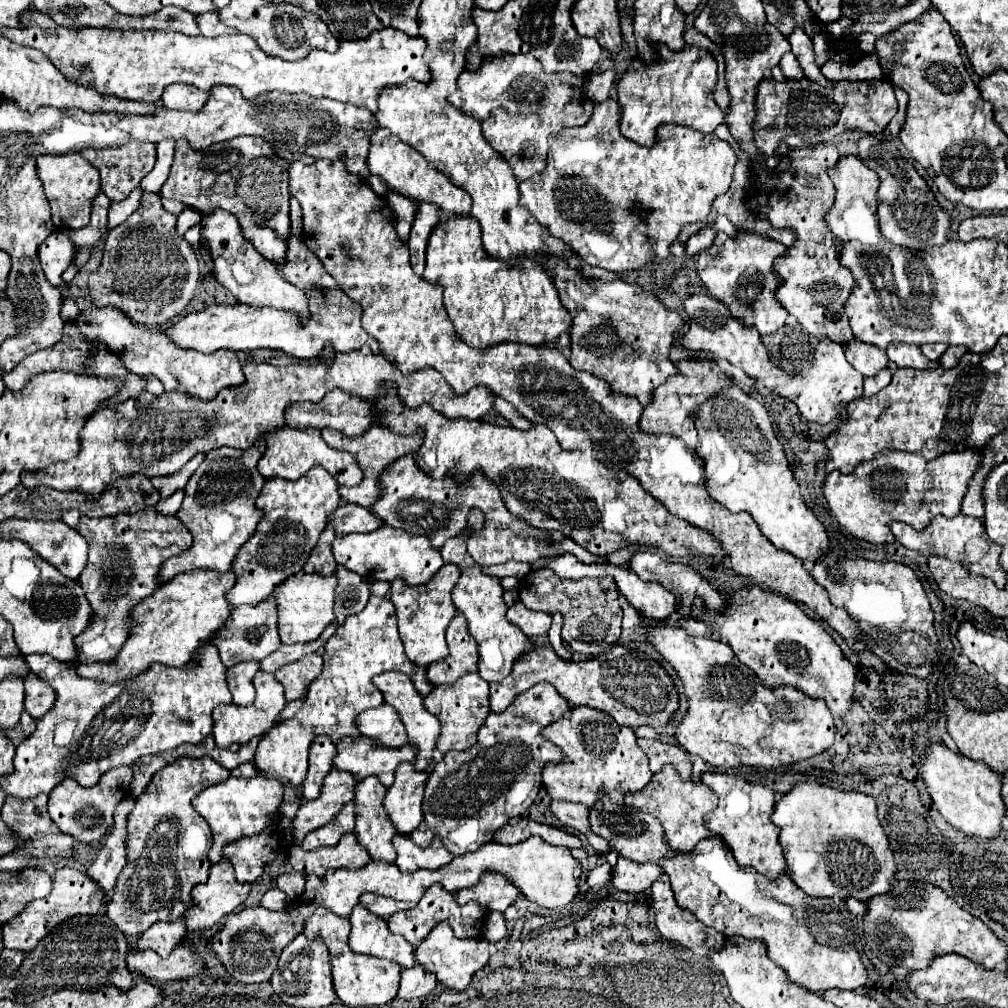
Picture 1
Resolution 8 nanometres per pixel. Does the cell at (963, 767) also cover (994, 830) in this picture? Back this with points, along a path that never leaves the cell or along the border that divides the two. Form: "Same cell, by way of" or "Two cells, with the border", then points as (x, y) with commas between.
Same cell, by way of (979, 805)

